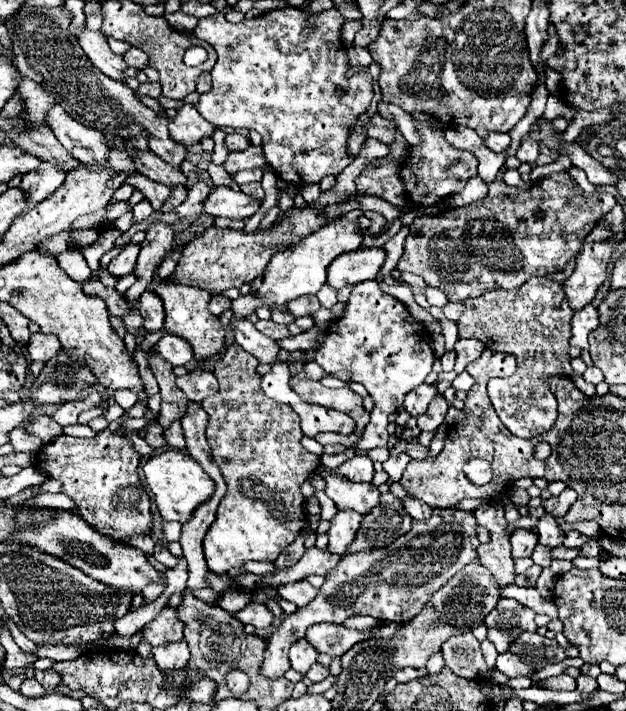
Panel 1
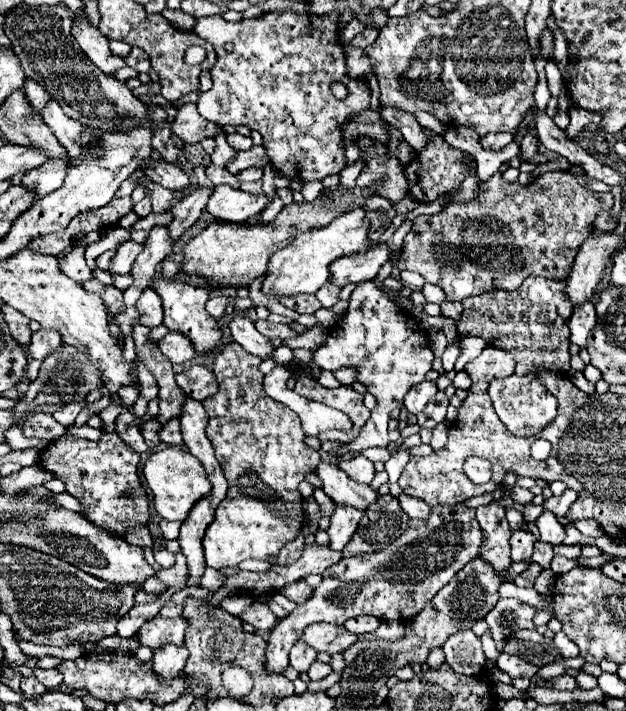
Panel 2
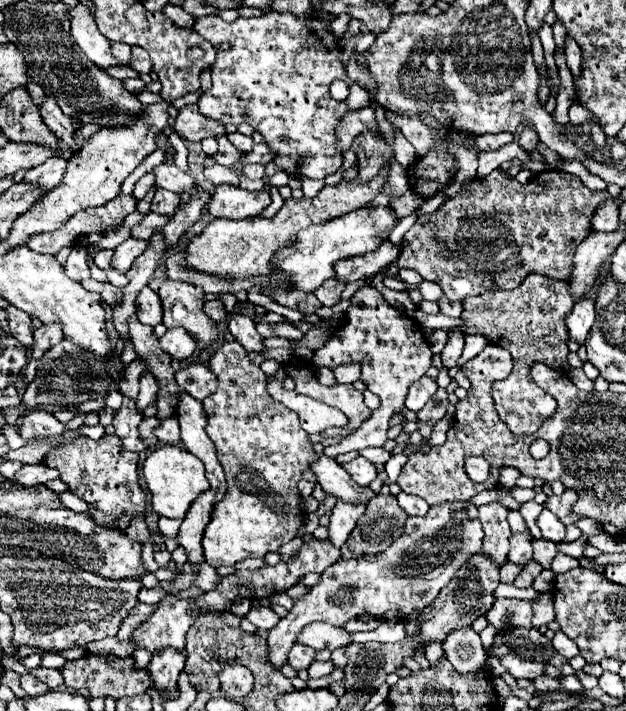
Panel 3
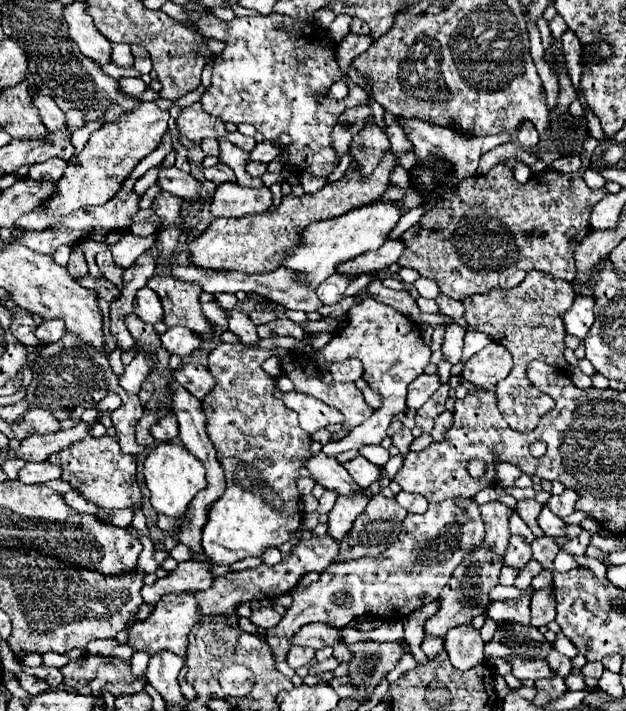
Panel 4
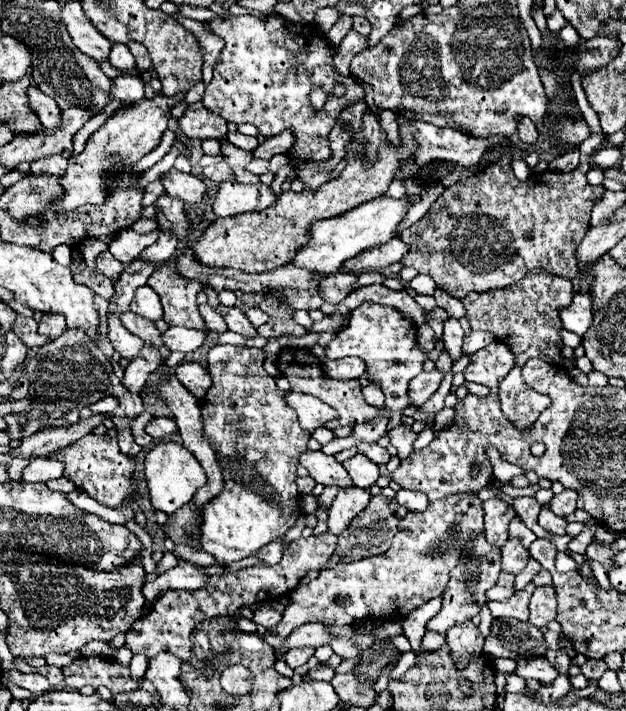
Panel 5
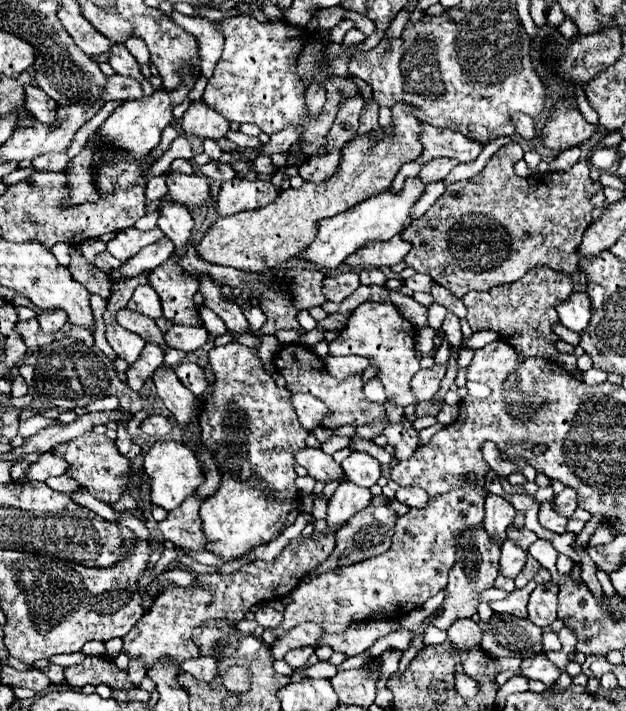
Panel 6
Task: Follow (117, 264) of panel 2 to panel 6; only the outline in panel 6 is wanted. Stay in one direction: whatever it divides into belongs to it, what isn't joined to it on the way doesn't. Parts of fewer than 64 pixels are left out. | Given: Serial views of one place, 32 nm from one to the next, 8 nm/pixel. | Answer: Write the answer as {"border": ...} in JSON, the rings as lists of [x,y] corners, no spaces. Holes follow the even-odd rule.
{"border":[[[126,228],[120,234],[116,234],[114,240],[106,242],[106,250],[118,258],[120,262],[128,260],[128,256],[134,256],[136,252],[140,252],[140,248],[158,242],[164,236],[164,232],[160,228],[152,228],[146,232],[140,232],[138,228]]]}

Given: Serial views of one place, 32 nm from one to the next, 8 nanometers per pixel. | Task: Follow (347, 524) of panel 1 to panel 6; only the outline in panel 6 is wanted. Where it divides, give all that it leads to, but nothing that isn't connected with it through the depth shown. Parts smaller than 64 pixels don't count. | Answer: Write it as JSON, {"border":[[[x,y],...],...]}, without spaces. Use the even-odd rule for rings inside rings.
{"border":[[[344,480],[338,484],[338,490],[328,500],[326,522],[334,528],[342,528],[342,524],[350,516],[354,516],[356,512],[366,508],[370,500],[372,500],[372,494],[368,488],[360,488],[360,486],[352,484],[350,480]]]}

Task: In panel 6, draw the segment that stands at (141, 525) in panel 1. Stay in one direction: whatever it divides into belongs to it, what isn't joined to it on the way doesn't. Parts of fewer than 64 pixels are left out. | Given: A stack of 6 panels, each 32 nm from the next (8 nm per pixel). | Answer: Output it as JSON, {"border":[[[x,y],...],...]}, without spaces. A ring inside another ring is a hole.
{"border":[[[90,430],[82,438],[74,438],[66,444],[56,446],[52,452],[70,464],[68,474],[72,478],[76,478],[80,486],[88,488],[92,496],[96,496],[98,500],[102,500],[106,504],[112,504],[120,498],[120,492],[126,486],[126,480],[122,476],[128,474],[130,462],[124,456],[120,456],[114,440],[108,440],[104,434],[96,434]]]}

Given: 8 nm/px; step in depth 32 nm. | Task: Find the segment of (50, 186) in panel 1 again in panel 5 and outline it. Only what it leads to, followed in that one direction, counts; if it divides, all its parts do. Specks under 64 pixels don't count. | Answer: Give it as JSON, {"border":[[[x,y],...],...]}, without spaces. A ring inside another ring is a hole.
{"border":[[[60,154],[44,156],[44,158],[34,160],[30,164],[30,172],[34,172],[34,174],[58,174],[60,176],[60,174],[64,174],[66,162],[68,162],[68,158],[60,156]]]}

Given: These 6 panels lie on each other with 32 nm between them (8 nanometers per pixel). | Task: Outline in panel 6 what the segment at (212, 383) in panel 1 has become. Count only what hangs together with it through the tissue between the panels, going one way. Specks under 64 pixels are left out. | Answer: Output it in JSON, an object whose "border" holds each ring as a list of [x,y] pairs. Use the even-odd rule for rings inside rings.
{"border":[[[182,362],[178,364],[176,368],[176,374],[180,378],[180,382],[194,394],[194,396],[200,396],[204,390],[206,390],[206,376],[202,372],[202,368],[198,364],[192,364],[192,362]]]}

